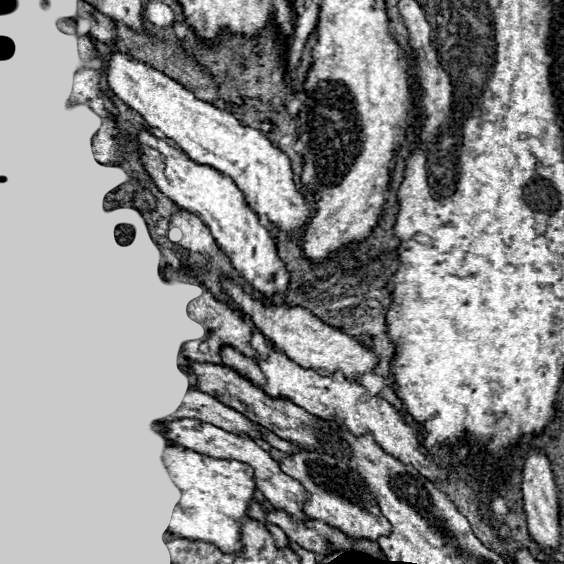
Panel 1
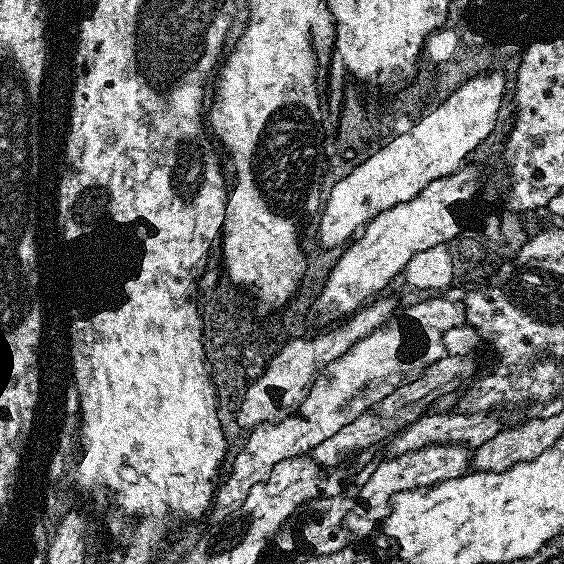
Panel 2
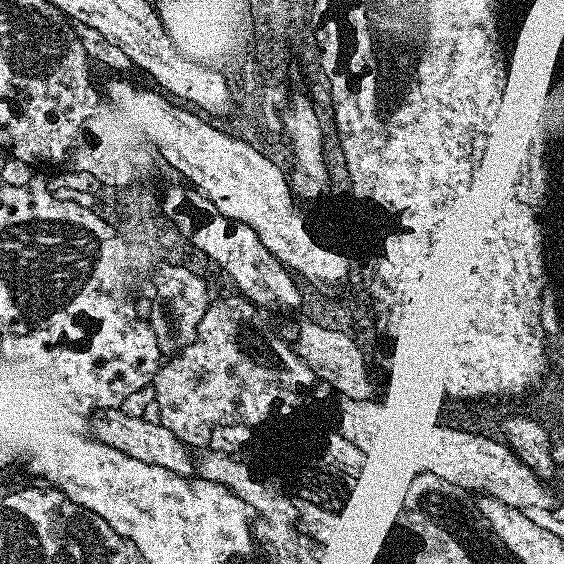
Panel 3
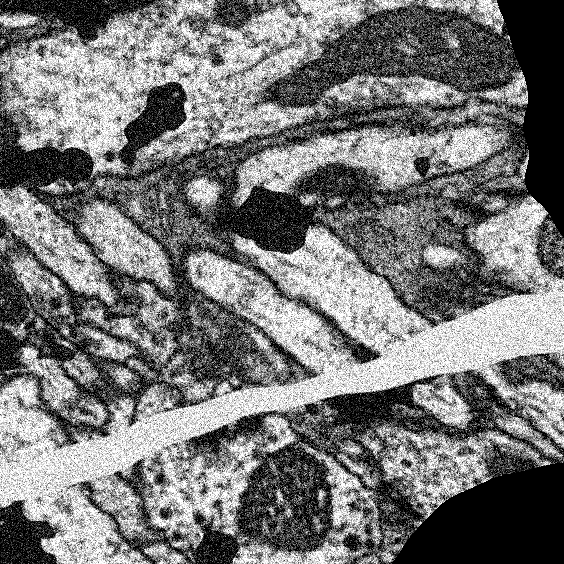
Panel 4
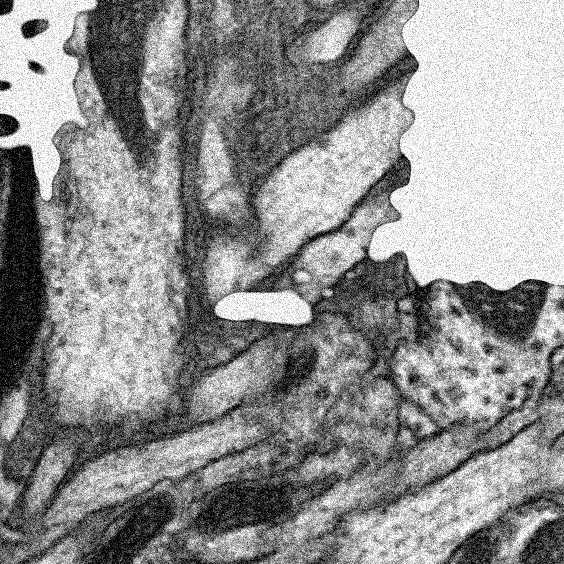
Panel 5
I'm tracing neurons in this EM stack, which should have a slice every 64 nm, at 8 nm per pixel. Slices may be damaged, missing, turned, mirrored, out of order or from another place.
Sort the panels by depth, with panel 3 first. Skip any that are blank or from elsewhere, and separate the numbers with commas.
3, 5, 4, 1, 2

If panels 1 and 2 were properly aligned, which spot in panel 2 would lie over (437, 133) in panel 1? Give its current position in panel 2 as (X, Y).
(193, 132)

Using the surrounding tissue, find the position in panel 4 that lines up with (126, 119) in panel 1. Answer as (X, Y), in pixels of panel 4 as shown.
(416, 426)

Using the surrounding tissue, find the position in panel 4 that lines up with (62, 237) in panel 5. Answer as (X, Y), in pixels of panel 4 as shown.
(194, 14)

